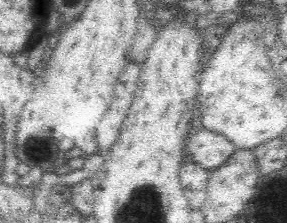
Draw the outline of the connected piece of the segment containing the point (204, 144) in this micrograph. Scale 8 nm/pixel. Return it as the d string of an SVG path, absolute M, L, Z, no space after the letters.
M197 123L193 124L190 133L193 133L193 137L189 137L187 141L185 158L205 171L221 167L238 150L222 135L211 133Z

